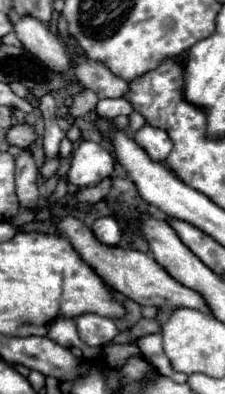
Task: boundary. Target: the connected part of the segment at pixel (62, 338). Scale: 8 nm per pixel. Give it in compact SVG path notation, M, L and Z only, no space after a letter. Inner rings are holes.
M56 318L56 320L52 320L52 324L50 324L50 328L48 328L48 338L54 340L56 344L60 344L60 346L86 348L86 352L92 350L92 348L88 348L88 346L78 338L76 322L74 322L72 318Z

